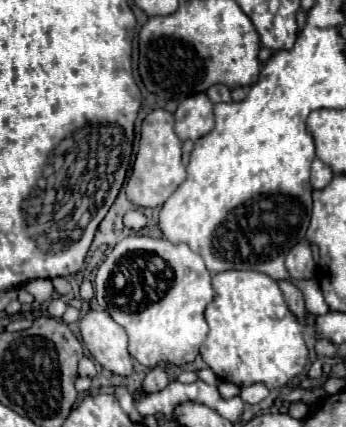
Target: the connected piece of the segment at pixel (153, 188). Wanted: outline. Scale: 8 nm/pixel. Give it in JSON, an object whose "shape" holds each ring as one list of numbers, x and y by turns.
{"shape":[[165,109,151,111,141,123,141,139,137,159,127,181,127,199,135,207,159,207,185,181,185,167,181,163,181,139,173,131,173,115]]}

